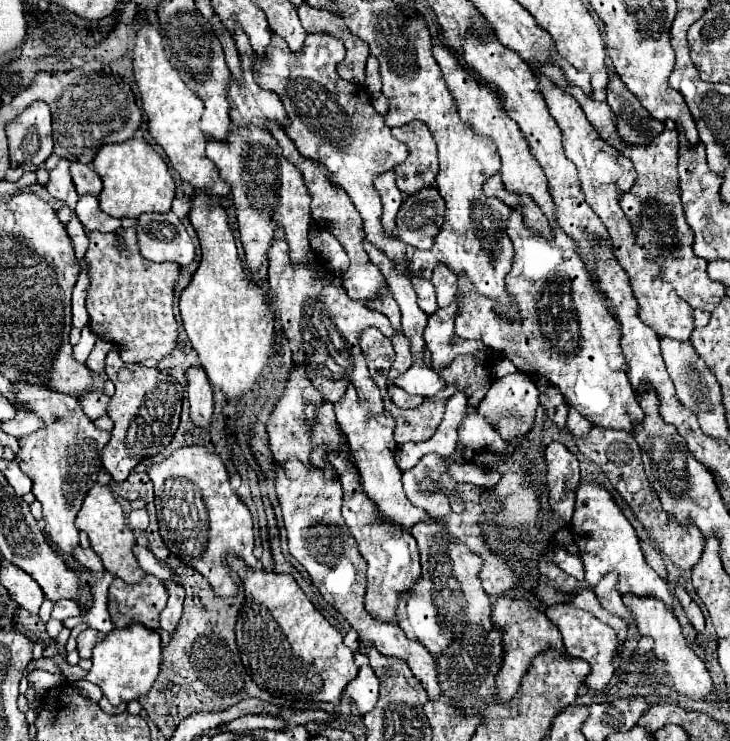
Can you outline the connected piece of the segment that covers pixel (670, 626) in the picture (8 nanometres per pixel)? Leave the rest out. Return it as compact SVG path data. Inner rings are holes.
M625 593L623 595L623 603L633 611L639 633L641 635L649 635L649 637L655 639L653 653L657 655L659 661L665 663L665 669L667 669L667 673L669 673L669 677L673 681L671 683L673 689L677 693L681 693L681 695L691 697L691 699L705 699L711 693L711 689L713 689L711 675L705 669L705 663L687 645L683 633L681 633L681 625L677 621L677 617L673 615L673 611L665 603L655 599L655 597L637 597L633 593Z

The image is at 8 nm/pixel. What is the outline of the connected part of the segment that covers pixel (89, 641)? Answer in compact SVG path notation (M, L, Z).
M85 629L79 633L77 637L77 653L81 659L89 659L91 657L91 649L103 639L103 635L95 629Z

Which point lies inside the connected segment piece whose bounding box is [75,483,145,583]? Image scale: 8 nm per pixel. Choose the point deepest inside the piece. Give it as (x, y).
(101, 517)

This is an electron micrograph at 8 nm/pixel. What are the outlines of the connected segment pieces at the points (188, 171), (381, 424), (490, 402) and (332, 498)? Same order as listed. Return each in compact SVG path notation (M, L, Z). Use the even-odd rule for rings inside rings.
M151 23L143 25L137 31L135 49L133 49L133 75L141 93L143 109L149 123L149 133L163 147L171 167L193 189L205 191L211 197L225 197L231 191L231 187L229 183L223 183L223 179L219 177L219 169L215 167L213 161L207 159L205 155L207 139L199 129L203 101L191 89L187 89L179 73L171 67L169 59L165 57L165 49L161 45L161 35L157 27Z
M347 387L345 395L333 407L335 407L337 423L341 425L341 429L347 435L349 449L351 449L355 467L359 469L363 489L369 495L369 499L375 503L375 507L381 511L381 515L389 521L399 523L405 529L411 529L419 519L425 519L427 513L423 509L411 505L403 487L401 487L401 471L399 471L399 467L395 465L395 459L393 459L397 443L393 439L395 419L391 417L391 413L383 411L379 415L371 415L359 403L359 395L357 395L355 387Z
M517 371L513 375L505 375L505 377L493 381L493 385L487 391L487 397L479 405L477 413L481 417L485 417L485 421L491 423L499 431L503 441L505 439L515 441L515 439L523 439L531 431L531 425L535 423L537 405L539 405L539 389L531 381L531 377Z
M291 457L283 465L275 465L275 489L279 505L283 509L289 553L307 569L313 585L319 589L323 599L331 603L349 621L351 627L357 629L361 641L371 641L381 655L395 655L403 659L427 689L429 699L437 699L441 691L435 659L431 657L431 653L419 641L407 639L397 623L379 621L365 611L367 563L357 549L357 541L347 533L345 519L341 515L343 489L339 479L327 479L319 469Z

